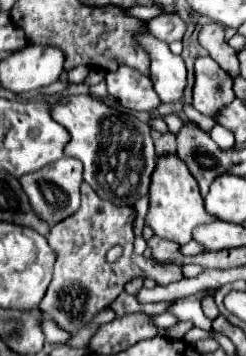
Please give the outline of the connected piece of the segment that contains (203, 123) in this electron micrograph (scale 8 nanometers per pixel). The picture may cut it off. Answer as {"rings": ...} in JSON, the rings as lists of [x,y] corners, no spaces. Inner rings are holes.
{"rings":[[[185,104],[183,106],[183,112],[185,112],[185,116],[191,120],[191,122],[195,122],[199,128],[203,128],[203,130],[211,130],[211,126],[215,124],[211,118],[205,118],[205,116],[201,116],[201,114],[197,114],[197,110],[193,110],[193,106],[191,104]]]}

